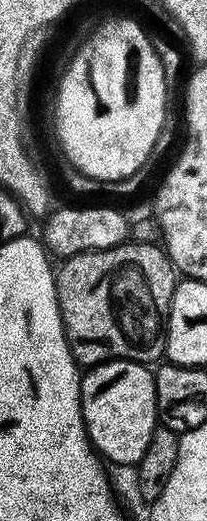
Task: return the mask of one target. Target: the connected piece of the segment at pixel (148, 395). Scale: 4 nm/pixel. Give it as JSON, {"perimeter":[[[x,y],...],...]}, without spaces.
{"perimeter":[[[104,360],[102,364],[92,365],[81,377],[81,416],[85,420],[85,429],[93,447],[110,465],[136,466],[143,454],[147,454],[147,446],[151,446],[151,436],[158,428],[159,421],[154,373],[149,371],[146,365],[136,360]]]}

